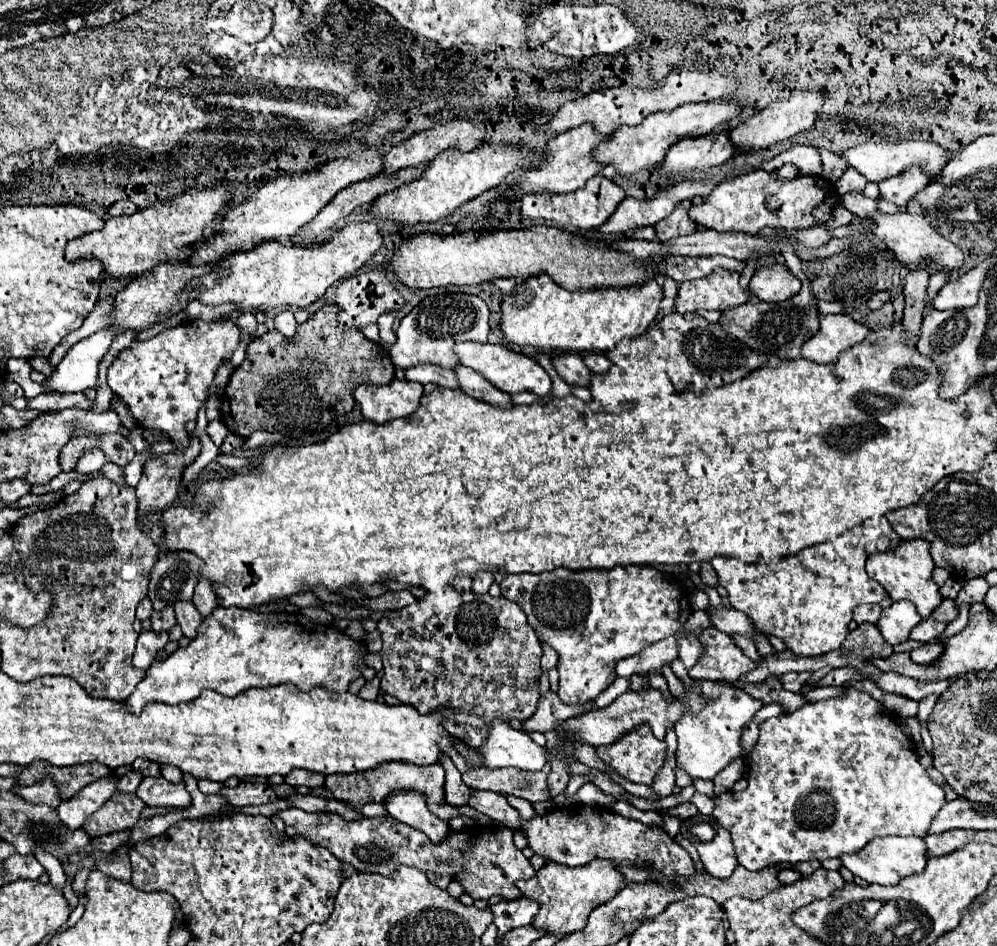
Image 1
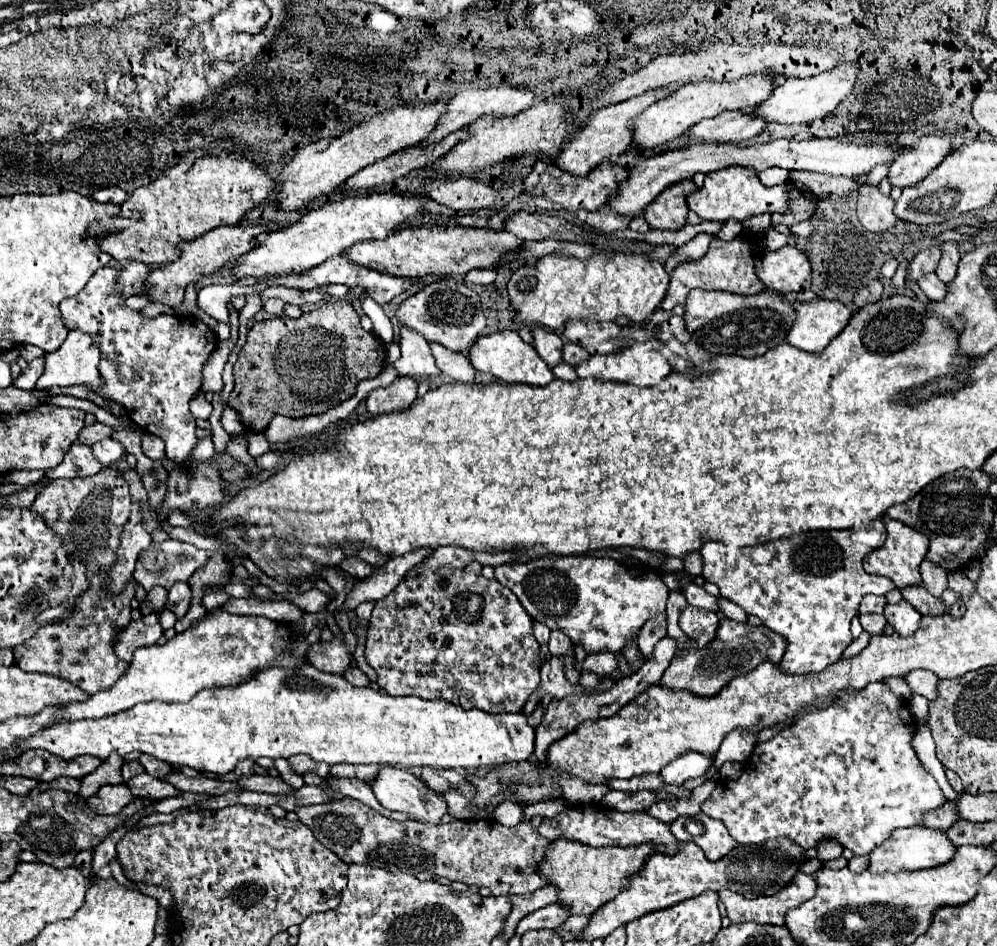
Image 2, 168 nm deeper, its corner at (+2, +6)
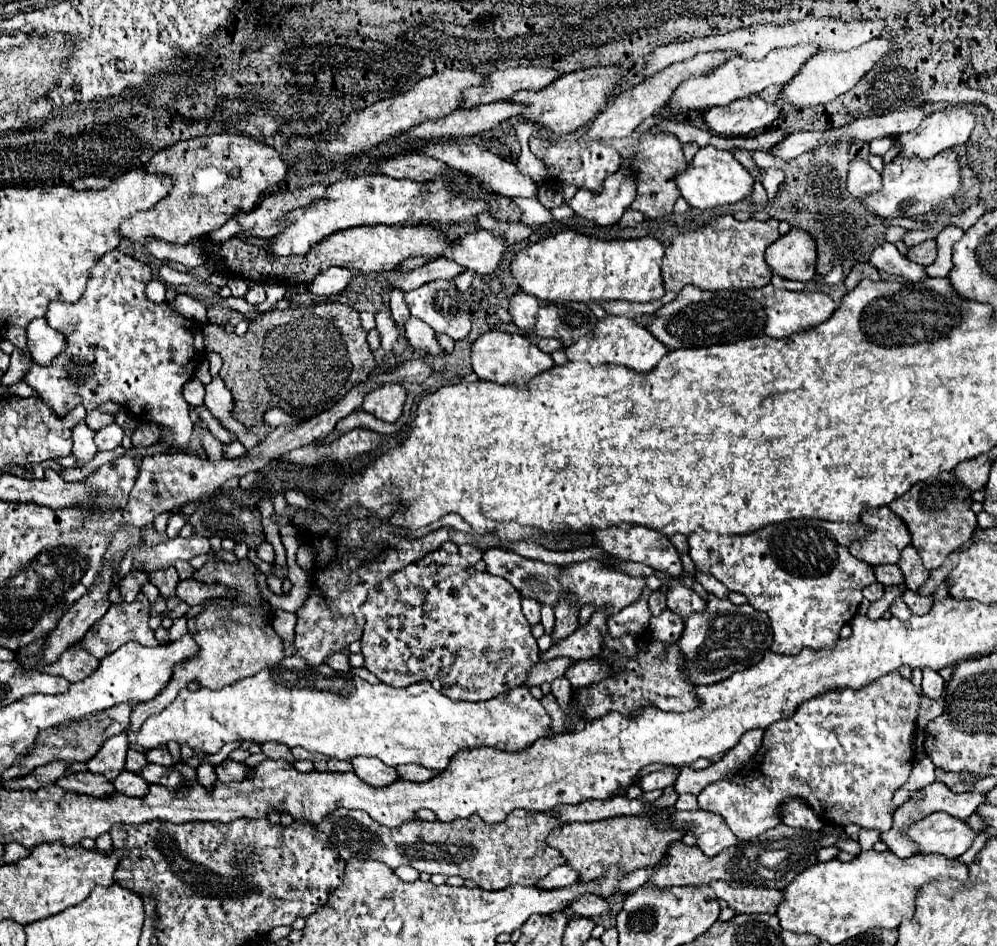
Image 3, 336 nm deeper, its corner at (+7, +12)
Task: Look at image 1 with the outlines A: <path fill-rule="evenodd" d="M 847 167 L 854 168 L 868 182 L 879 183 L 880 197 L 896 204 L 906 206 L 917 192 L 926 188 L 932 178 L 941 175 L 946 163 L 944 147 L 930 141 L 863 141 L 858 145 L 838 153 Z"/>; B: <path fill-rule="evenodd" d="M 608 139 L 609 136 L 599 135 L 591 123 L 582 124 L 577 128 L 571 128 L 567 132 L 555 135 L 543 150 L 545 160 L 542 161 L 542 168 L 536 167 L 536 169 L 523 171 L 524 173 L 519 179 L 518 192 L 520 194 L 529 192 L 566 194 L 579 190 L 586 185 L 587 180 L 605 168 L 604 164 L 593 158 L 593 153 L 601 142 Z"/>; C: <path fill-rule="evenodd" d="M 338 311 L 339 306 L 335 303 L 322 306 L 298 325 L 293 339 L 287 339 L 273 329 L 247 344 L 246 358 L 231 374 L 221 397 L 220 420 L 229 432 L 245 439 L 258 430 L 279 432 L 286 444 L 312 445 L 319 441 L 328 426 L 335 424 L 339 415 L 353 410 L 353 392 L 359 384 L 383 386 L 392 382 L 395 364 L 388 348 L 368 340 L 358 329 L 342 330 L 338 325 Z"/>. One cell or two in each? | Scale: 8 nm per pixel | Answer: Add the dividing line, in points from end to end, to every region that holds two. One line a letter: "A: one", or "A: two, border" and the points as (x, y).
A: two, border (931, 178), (922, 168), (913, 165), (899, 174), (883, 179), (879, 183)
B: one
C: one

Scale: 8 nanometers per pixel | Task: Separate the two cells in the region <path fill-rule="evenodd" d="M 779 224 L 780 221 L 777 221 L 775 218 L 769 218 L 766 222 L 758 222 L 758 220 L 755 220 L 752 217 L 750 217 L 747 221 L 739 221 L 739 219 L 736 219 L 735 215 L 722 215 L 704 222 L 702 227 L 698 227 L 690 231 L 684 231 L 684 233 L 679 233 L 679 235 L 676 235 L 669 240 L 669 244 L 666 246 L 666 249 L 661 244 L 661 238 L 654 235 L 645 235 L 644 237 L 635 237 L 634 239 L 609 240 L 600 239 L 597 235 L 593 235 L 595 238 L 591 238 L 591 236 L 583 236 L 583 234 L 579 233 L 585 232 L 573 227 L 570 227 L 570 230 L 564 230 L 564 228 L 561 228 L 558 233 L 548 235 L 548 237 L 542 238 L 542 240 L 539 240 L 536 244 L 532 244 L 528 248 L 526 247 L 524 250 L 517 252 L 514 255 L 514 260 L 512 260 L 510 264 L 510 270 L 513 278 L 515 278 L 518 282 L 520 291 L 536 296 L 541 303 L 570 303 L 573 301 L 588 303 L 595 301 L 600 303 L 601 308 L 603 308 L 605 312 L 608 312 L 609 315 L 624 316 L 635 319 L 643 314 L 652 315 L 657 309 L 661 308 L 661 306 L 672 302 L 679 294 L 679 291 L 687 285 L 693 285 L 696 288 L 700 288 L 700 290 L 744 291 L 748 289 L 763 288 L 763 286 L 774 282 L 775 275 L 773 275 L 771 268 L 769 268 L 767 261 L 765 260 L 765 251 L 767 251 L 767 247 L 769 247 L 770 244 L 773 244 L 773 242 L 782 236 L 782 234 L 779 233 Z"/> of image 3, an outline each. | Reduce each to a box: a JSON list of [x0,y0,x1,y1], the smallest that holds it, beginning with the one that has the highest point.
[[601,215,782,319],[510,227,665,303]]

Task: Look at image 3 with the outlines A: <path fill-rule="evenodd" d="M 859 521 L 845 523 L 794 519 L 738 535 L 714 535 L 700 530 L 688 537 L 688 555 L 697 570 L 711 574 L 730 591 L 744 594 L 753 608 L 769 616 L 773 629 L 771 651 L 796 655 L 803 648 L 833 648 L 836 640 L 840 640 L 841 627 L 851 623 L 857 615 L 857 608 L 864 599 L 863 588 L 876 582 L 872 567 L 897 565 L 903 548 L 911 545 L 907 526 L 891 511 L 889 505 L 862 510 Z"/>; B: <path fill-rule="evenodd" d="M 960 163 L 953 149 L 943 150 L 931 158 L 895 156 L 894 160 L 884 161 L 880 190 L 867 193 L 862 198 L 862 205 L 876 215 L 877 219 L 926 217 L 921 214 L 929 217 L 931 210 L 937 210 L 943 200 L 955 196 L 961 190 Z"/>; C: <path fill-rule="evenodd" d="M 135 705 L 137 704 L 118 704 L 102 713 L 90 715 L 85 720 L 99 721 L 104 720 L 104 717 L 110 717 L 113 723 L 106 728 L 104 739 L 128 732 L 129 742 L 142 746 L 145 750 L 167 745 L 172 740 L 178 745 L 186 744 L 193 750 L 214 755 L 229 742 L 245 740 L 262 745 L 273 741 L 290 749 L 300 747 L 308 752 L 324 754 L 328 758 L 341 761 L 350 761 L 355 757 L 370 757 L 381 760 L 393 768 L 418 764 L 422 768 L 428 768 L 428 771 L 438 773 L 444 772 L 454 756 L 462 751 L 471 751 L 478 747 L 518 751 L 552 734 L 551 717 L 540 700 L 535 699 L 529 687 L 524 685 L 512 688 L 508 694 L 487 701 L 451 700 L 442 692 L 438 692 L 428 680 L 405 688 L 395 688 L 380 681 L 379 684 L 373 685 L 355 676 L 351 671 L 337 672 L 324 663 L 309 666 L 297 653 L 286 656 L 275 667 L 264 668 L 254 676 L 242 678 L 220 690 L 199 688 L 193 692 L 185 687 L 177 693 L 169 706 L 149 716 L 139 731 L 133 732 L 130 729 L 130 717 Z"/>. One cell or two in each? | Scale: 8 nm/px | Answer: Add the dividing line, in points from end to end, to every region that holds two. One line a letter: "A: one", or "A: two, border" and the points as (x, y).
A: two, border (860, 523), (867, 530), (848, 546), (848, 551), (871, 567)
B: one
C: one

